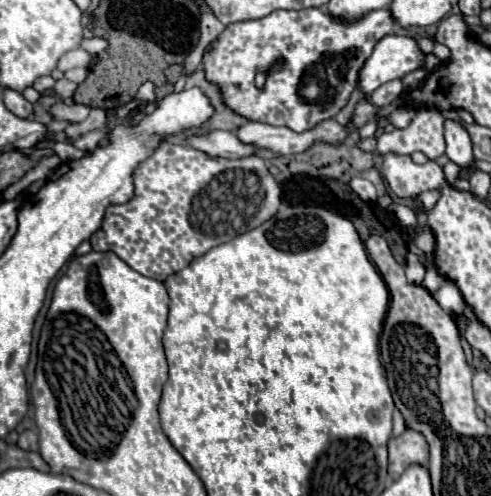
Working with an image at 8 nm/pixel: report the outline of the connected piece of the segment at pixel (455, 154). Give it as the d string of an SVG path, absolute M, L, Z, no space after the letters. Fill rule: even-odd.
M445 120L445 144L447 144L447 156L459 164L459 166L469 166L473 160L471 152L471 138L465 130L463 124L457 120Z

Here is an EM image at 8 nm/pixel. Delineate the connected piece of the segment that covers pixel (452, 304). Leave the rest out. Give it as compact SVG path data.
M445 282L439 290L431 292L431 296L435 298L435 302L447 310L449 314L461 314L463 308L465 308L465 302L461 298L461 292L457 290L457 286L453 286L453 282Z

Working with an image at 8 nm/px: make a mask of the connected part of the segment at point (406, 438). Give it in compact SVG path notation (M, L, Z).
M405 428L401 436L391 436L389 442L389 476L397 480L409 464L427 466L429 462L429 444L425 436L417 430Z

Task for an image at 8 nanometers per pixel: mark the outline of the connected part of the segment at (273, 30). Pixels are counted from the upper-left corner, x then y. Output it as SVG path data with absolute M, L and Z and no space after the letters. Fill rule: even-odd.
M319 8L275 10L259 20L229 24L203 56L203 68L207 80L223 88L227 106L241 116L301 132L321 120L333 118L347 104L365 58L369 58L373 46L393 28L395 18L387 8L365 14L357 22L337 22ZM279 56L285 64L281 70L273 70ZM259 70L267 72L263 90L255 88L253 82Z

